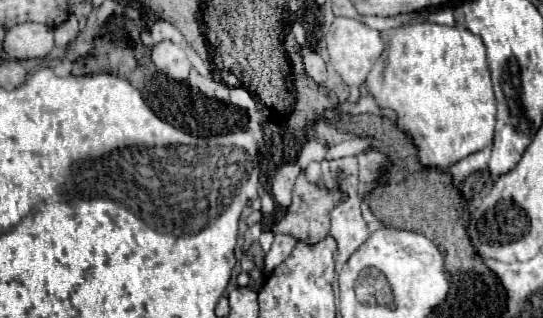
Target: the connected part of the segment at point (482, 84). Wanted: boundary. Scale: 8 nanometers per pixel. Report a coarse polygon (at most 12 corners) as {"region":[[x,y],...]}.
{"region":[[461,25],[385,31],[367,89],[447,169],[493,142],[485,45]]}

